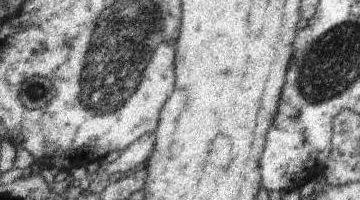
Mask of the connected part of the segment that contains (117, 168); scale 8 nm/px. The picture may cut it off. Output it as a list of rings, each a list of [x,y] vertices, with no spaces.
[[[150,133],[139,138],[139,141],[136,141],[130,148],[127,148],[119,159],[113,163],[103,164],[100,173],[107,173],[109,175],[126,173],[129,175],[131,172],[147,166],[155,151],[157,141],[157,133]]]

